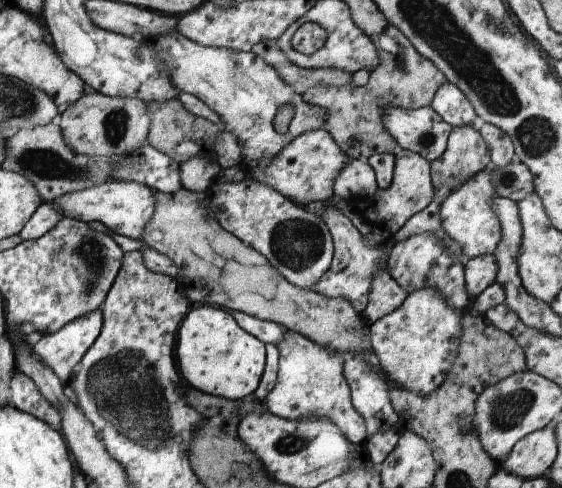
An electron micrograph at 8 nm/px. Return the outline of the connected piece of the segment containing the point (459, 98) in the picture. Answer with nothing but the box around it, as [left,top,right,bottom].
[431,82,477,127]

